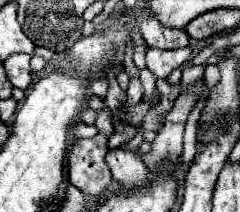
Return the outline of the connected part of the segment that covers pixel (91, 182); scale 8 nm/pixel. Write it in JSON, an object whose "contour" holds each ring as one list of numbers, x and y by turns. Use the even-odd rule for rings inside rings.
{"contour":[[98,133,92,139,76,139,68,151,68,179,86,195,102,195,112,183,110,169,104,161,108,137]]}

